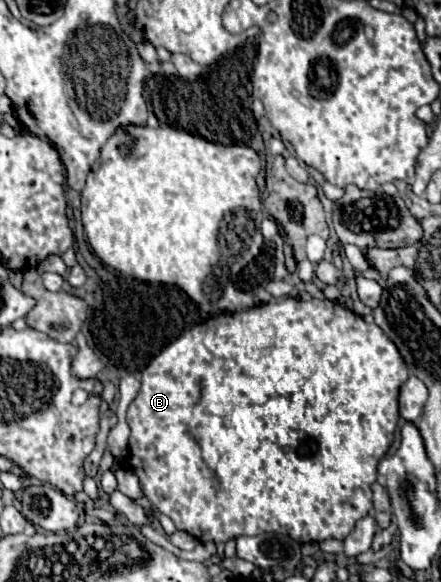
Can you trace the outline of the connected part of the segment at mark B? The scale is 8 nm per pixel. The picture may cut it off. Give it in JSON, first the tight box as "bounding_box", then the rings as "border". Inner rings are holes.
{"bounding_box":[125,298,407,544],"border":[[[283,298],[281,302],[269,302],[269,304],[253,306],[243,312],[233,312],[233,314],[225,312],[215,318],[209,318],[193,326],[175,342],[171,342],[143,370],[141,390],[127,410],[127,424],[131,428],[131,436],[129,436],[129,456],[127,456],[125,468],[139,478],[141,492],[143,492],[143,496],[137,498],[135,502],[145,510],[147,516],[151,516],[157,510],[169,516],[175,522],[177,530],[183,530],[201,542],[225,544],[231,538],[257,536],[265,530],[289,534],[301,544],[323,542],[329,538],[345,540],[347,534],[353,530],[355,522],[367,516],[373,506],[371,484],[377,480],[379,460],[387,454],[393,442],[393,433],[399,419],[399,386],[405,380],[407,380],[407,366],[399,350],[395,348],[395,344],[383,334],[383,330],[379,330],[379,326],[367,324],[361,316],[343,308],[339,302],[315,300],[315,298],[309,302],[303,302],[297,298]],[[191,436],[195,438],[197,448],[199,448],[197,452],[201,454],[203,460],[197,454],[195,456],[191,454]]]}

